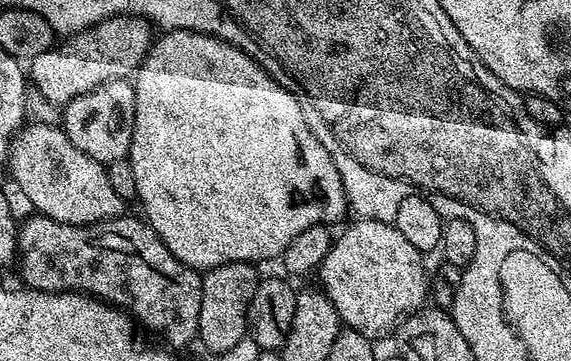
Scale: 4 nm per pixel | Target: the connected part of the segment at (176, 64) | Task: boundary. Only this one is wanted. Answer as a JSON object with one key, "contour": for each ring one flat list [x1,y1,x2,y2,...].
{"contour":[[166,30,161,33,162,37,155,39,151,43,150,50,146,54,146,59,142,61,142,65,138,67,136,75,133,77,134,97,136,98,136,114,134,115,134,129,132,130,132,142,130,143,130,155,128,157,132,166,132,174,136,177,136,190,138,191,137,203,142,204,141,215,152,230,156,230,156,234,164,242,164,246,168,246,168,250,172,250,172,254,176,258,180,258,180,262,184,262,189,268,205,270,215,268,221,264,228,262,259,262,258,260,270,260,281,257,285,248,300,235,302,231,308,230,312,226,333,225,333,220,338,220,342,215,347,215,348,205,346,203,346,195,344,194,344,182,340,182,340,170,336,170,336,162,332,162,332,154,328,154,328,150,324,150,324,146,316,138,316,134,312,134,312,130,308,126,308,122,304,122,304,110,300,110,300,102,294,95,287,90,283,84,278,83,269,71,266,72,245,52,242,48,237,48,234,44,229,44,226,40,221,40,218,36,210,36,209,31,189,32,188,30,176,30,175,32]]}

